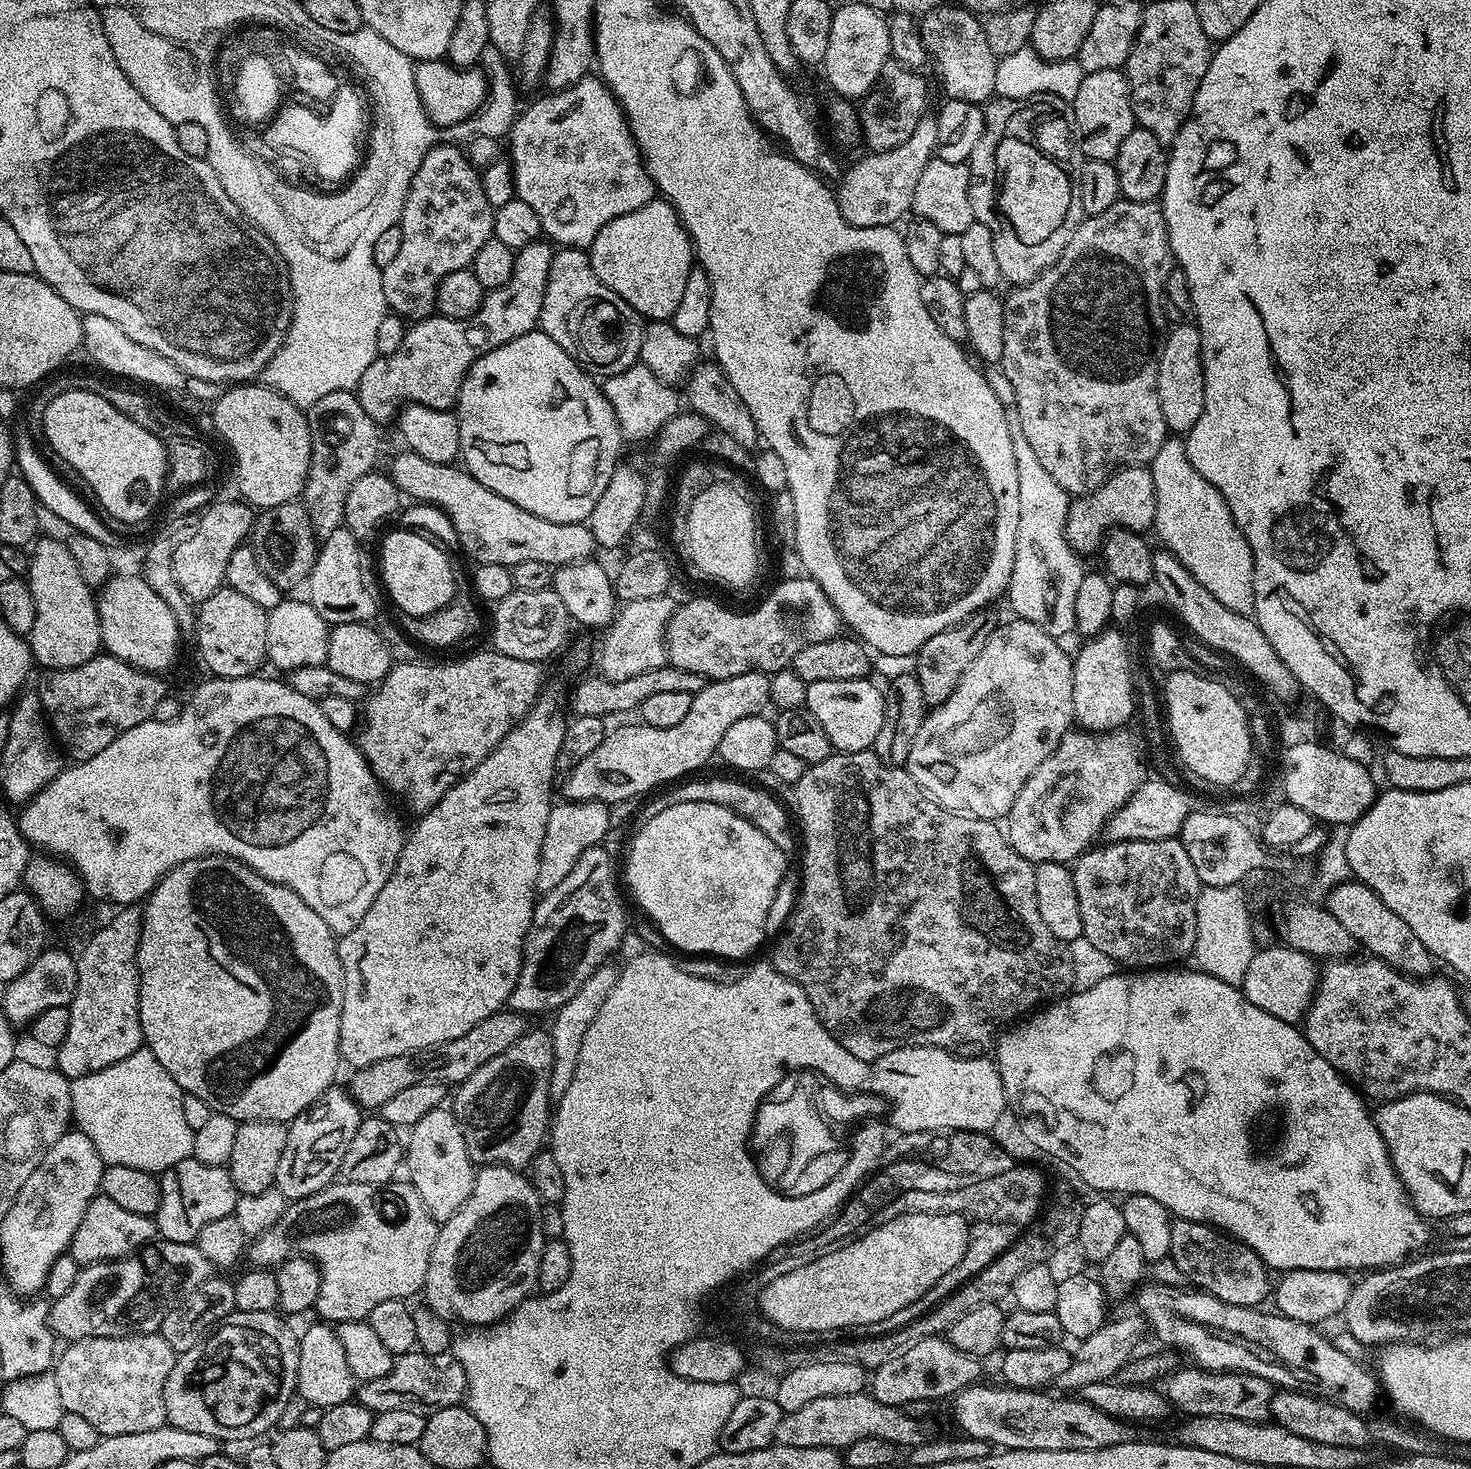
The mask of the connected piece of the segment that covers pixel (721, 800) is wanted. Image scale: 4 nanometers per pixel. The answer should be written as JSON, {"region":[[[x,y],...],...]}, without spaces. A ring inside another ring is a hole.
{"region":[[[708,776],[705,780],[696,779],[700,778],[685,779],[683,782],[664,790],[669,790],[669,792],[661,791],[656,794],[661,794],[661,796],[653,795],[651,797],[653,800],[643,805],[643,819],[649,820],[652,812],[662,814],[662,810],[666,810],[670,806],[678,806],[682,802],[714,802],[714,806],[726,806],[734,814],[746,818],[746,822],[750,822],[758,830],[762,830],[762,834],[766,834],[766,838],[770,838],[770,842],[774,842],[774,846],[778,846],[778,850],[782,850],[786,854],[792,854],[795,848],[797,851],[798,836],[794,831],[793,817],[790,812],[790,817],[788,817],[787,810],[770,793],[763,792],[762,789],[755,788],[752,784],[743,784],[740,780],[731,780],[728,776]],[[792,828],[794,833],[792,833]]]}

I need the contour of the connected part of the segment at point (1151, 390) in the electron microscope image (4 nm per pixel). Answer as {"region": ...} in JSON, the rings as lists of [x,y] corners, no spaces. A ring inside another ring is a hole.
{"region":[[[1121,198],[1114,202],[1114,206],[1110,206],[1110,210],[1102,210],[1102,214],[1081,220],[1080,225],[1070,234],[1070,242],[1066,242],[1060,257],[1047,270],[1038,274],[1029,284],[1013,287],[1012,293],[1003,297],[1004,329],[999,367],[1004,368],[1004,376],[1016,395],[1014,405],[1018,408],[1023,433],[1035,457],[1062,490],[1068,492],[1069,497],[1085,496],[1098,490],[1098,486],[1105,484],[1108,477],[1121,468],[1151,465],[1158,450],[1162,450],[1165,440],[1169,439],[1166,418],[1162,418],[1162,406],[1158,402],[1158,366],[1166,335],[1164,283],[1173,267],[1172,247],[1163,207],[1156,202],[1134,202]]]}

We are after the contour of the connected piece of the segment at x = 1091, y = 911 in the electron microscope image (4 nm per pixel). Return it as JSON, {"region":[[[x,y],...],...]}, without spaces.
{"region":[[[1179,839],[1171,840],[1117,840],[1105,843],[1105,848],[1093,846],[1071,865],[1072,877],[1074,878],[1074,890],[1078,890],[1078,910],[1082,910],[1082,930],[1083,936],[1102,954],[1106,954],[1112,960],[1113,965],[1119,966],[1124,970],[1151,970],[1165,966],[1175,965],[1185,956],[1191,957],[1192,947],[1196,941],[1196,911],[1198,910],[1198,894],[1202,887],[1198,878],[1198,873],[1194,864],[1190,860],[1186,850],[1183,848]]]}

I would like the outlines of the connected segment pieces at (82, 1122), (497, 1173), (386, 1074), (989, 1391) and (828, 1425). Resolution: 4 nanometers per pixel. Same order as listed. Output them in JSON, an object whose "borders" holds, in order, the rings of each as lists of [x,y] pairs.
{"borders":[[[[147,1046],[106,1070],[75,1077],[70,1086],[75,1127],[94,1142],[105,1165],[134,1166],[157,1174],[192,1155],[193,1132],[182,1111],[185,1095]]],[[[490,1164],[476,1172],[472,1197],[453,1216],[439,1225],[422,1289],[423,1303],[438,1318],[453,1326],[491,1326],[511,1314],[523,1300],[533,1295],[538,1278],[538,1262],[544,1241],[540,1217],[541,1198],[523,1171],[504,1164]]],[[[495,1012],[490,1014],[490,1018],[478,1022],[474,1030],[466,1030],[462,1038],[454,1038],[438,1046],[419,1048],[416,1052],[398,1054],[398,1058],[386,1058],[382,1062],[355,1069],[351,1073],[352,1081],[346,1085],[347,1091],[361,1109],[379,1110],[386,1102],[390,1102],[390,1098],[394,1098],[394,1094],[398,1094],[398,1090],[418,1086],[418,1082],[459,1086],[466,1078],[470,1078],[470,1074],[474,1074],[474,1070],[478,1070],[478,1066],[486,1066],[490,1058],[502,1054],[502,1050],[510,1050],[510,1046],[514,1046],[514,1042],[518,1042],[518,1038],[522,1038],[529,1028],[529,1021],[519,1012]]],[[[977,1382],[970,1388],[957,1392],[951,1401],[952,1412],[956,1415],[956,1424],[961,1433],[970,1438],[985,1440],[987,1444],[1000,1450],[1102,1450],[1119,1444],[1131,1444],[1137,1439],[1137,1429],[1126,1420],[1112,1418],[1110,1414],[1102,1414],[1085,1400],[1073,1398],[1067,1400],[1067,1395],[1044,1396],[1043,1391],[1031,1388],[987,1388],[984,1382]]],[[[867,1391],[838,1398],[814,1398],[802,1410],[785,1412],[778,1422],[776,1443],[782,1446],[826,1446],[847,1450],[858,1438],[882,1438],[895,1444],[897,1449],[917,1448],[930,1439],[928,1424],[915,1420],[904,1408],[886,1406]]]]}

